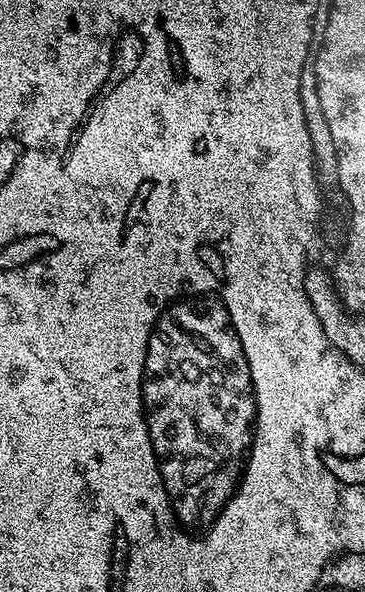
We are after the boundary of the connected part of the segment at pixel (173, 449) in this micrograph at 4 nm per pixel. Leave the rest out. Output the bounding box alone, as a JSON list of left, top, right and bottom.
[144,289,260,481]

